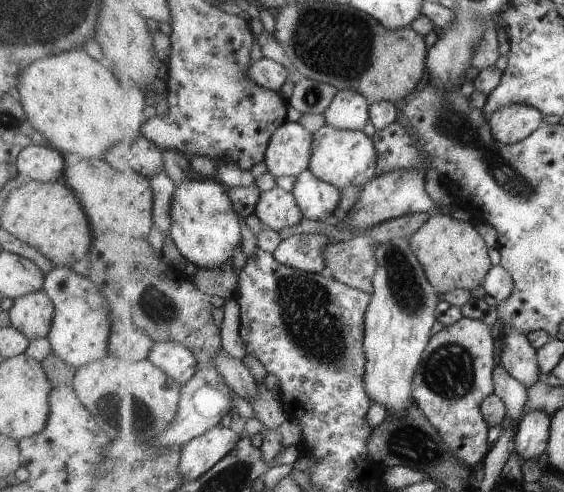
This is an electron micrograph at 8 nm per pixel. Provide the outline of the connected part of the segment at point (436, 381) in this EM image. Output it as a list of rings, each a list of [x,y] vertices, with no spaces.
[[[464,317],[433,335],[414,376],[416,403],[440,432],[452,453],[473,469],[483,463],[492,446],[488,441],[490,425],[481,405],[495,392],[496,343],[492,326],[482,320]]]

